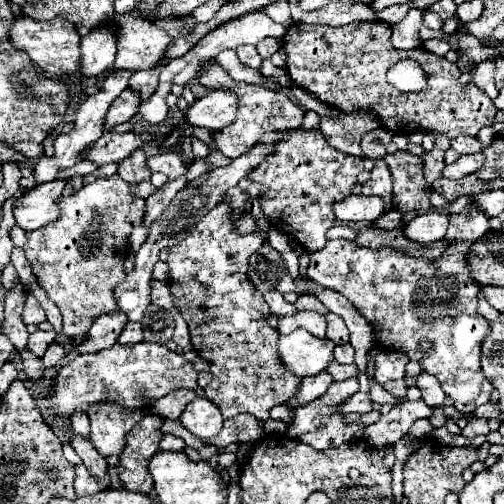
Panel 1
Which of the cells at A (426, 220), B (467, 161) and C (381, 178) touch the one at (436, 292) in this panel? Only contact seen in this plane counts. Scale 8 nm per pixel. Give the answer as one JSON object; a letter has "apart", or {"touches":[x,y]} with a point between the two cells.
{"A":{"touches":[447,227]},"B":"apart","C":"apart"}

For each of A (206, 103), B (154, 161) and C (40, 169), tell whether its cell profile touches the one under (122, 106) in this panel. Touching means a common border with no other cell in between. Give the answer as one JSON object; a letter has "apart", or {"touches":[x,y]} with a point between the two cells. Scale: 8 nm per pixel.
{"A":"apart","B":"apart","C":{"touches":[108,109]}}

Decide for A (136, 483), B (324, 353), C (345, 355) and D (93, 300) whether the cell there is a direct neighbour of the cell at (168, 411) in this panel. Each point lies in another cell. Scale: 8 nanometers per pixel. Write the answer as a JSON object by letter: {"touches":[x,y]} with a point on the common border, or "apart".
{"A":{"touches":[157,413]},"B":"apart","C":"apart","D":"apart"}

